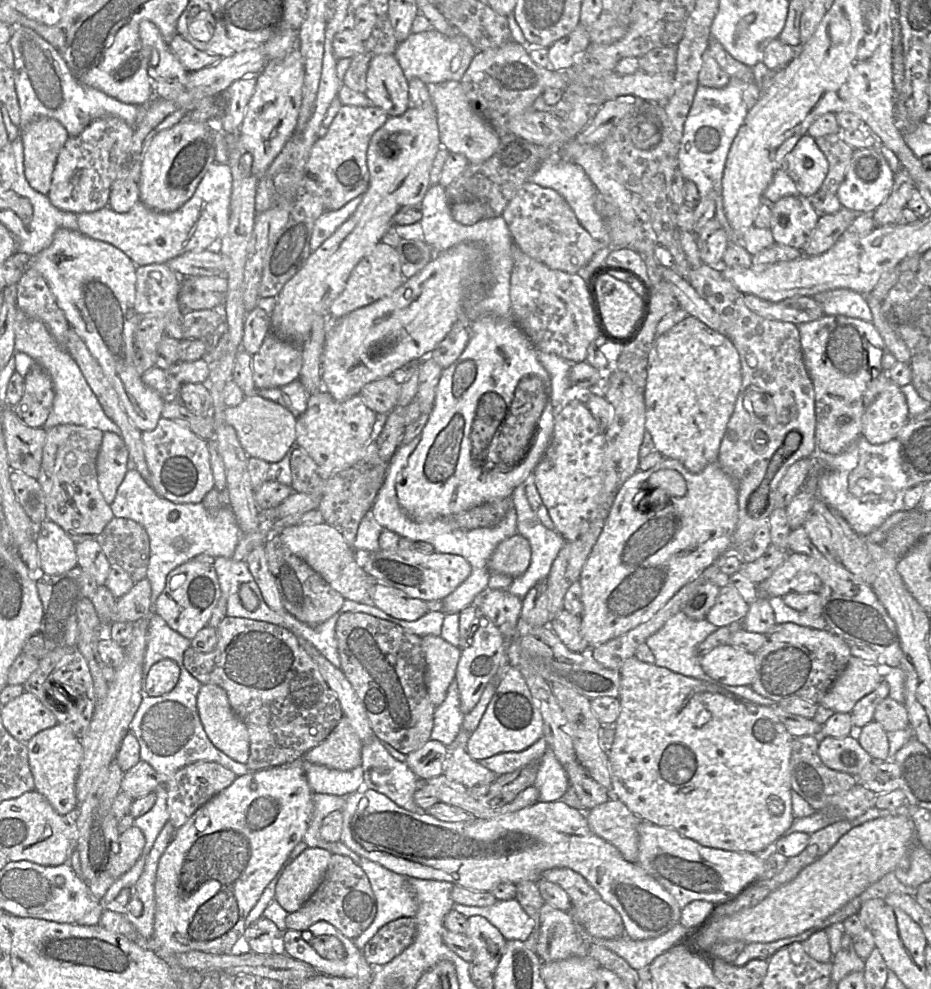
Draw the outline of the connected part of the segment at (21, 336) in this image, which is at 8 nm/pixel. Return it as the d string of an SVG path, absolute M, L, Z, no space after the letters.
M18 308L14 330L15 354L23 352L29 355L47 371L53 382L54 400L51 412L43 426L45 430L60 424L75 424L121 435L120 428L105 414L96 395L82 374L79 365L69 352L54 339L44 323L37 319L29 318Z

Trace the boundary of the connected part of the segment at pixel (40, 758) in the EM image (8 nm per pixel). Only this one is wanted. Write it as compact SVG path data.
M62 724L42 730L27 742L28 762L37 792L46 797L62 816L73 816L78 807L76 780L83 759L83 748L73 732Z

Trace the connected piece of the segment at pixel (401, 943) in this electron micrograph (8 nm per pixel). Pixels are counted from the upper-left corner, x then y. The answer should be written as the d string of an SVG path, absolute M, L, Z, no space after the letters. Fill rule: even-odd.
M398 918L381 927L365 945L362 953L372 966L386 964L414 942L416 933L415 918Z

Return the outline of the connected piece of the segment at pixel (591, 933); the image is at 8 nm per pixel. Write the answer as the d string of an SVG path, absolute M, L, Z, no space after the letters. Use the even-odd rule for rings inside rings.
M551 868L545 870L542 879L558 884L568 894L572 903L573 920L590 938L614 939L625 935L625 928L620 914L588 883L579 873L570 868Z

